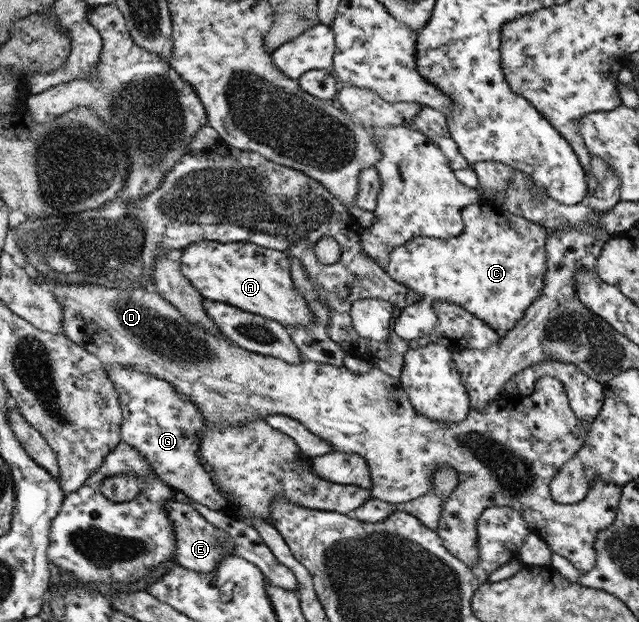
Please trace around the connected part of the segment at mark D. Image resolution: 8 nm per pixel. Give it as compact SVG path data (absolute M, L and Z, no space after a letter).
M27 264L22 268L30 272L34 283L48 288L57 303L61 304L64 311L62 326L67 339L83 345L89 353L97 355L104 366L123 366L125 370L135 369L151 374L169 382L177 394L183 394L183 398L194 402L205 422L199 431L201 441L208 437L207 434L217 424L243 426L245 422L255 422L257 418L267 418L273 413L287 414L308 427L313 434L328 441L333 452L355 453L365 459L370 473L372 498L391 504L409 502L431 493L434 471L448 463L458 472L458 484L442 505L435 530L443 546L449 553L456 554L465 565L476 567L480 561L477 525L484 509L507 506L522 514L531 532L545 541L552 553L566 557L575 569L585 573L596 567L596 540L600 531L608 528L616 517L621 487L597 478L583 501L567 505L553 499L552 480L584 447L589 429L593 426L576 417L565 386L554 377L539 379L535 396L520 398L518 395L502 395L488 401L482 410L471 405L467 421L431 421L429 417L421 415L409 401L400 379L384 373L376 366L360 375L348 371L344 366L336 367L305 359L301 360L300 365L291 365L281 358L263 356L241 346L234 346L199 324L190 324L180 310L159 291L149 292L145 288L122 290L109 286L56 282L53 278L35 273Z

